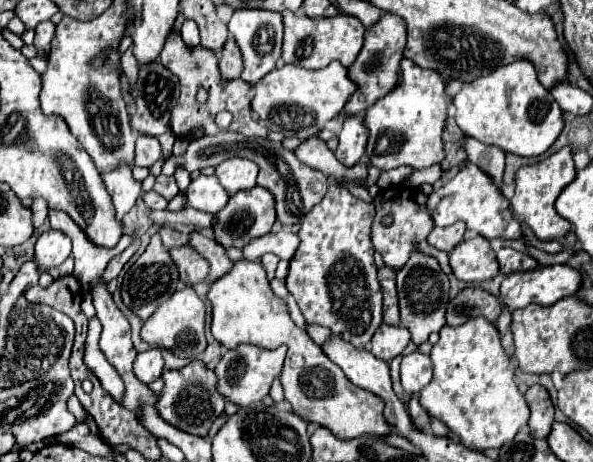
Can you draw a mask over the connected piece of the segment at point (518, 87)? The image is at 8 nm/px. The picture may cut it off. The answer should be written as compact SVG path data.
M511 62L509 66L501 66L493 70L493 74L481 76L473 82L467 82L463 90L453 100L457 114L457 126L471 138L477 138L479 142L491 144L501 148L503 152L519 154L519 156L539 156L543 154L561 134L563 130L563 112L559 110L557 102L551 98L551 92L537 82L537 74L533 70L531 62Z

